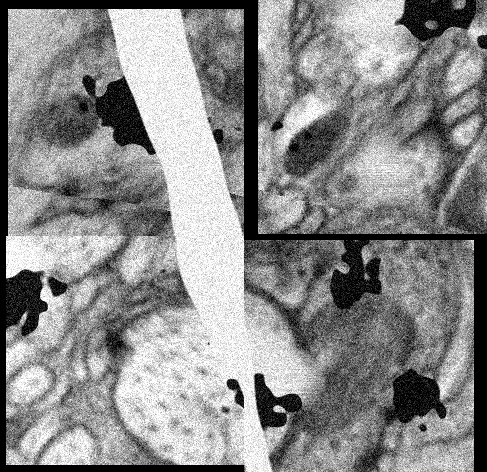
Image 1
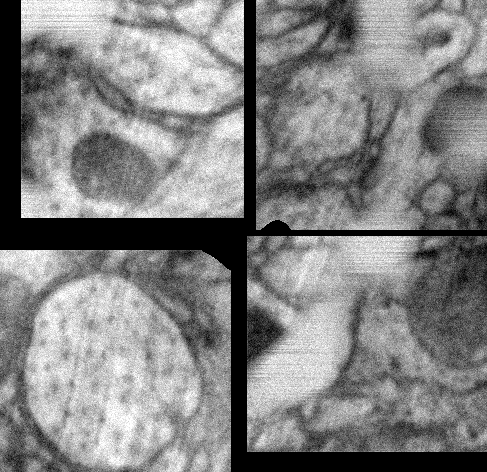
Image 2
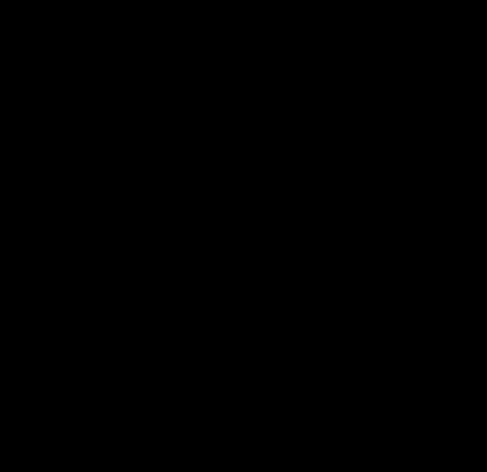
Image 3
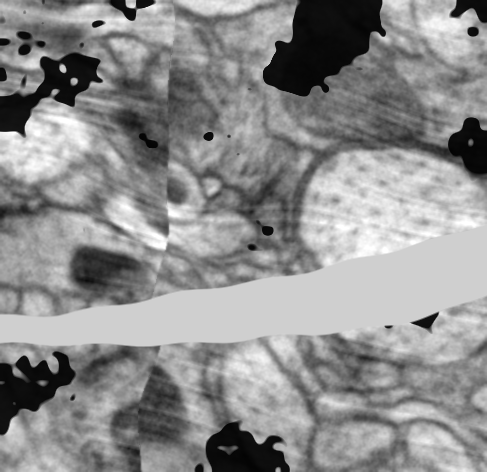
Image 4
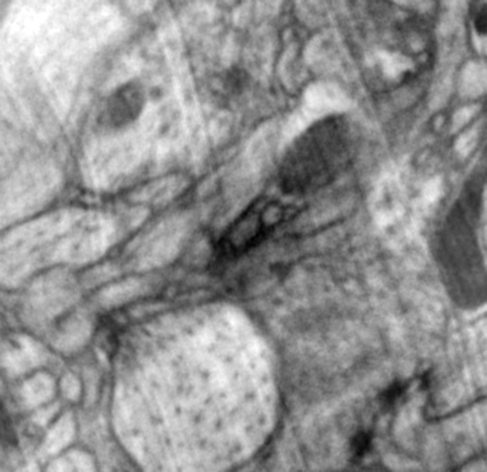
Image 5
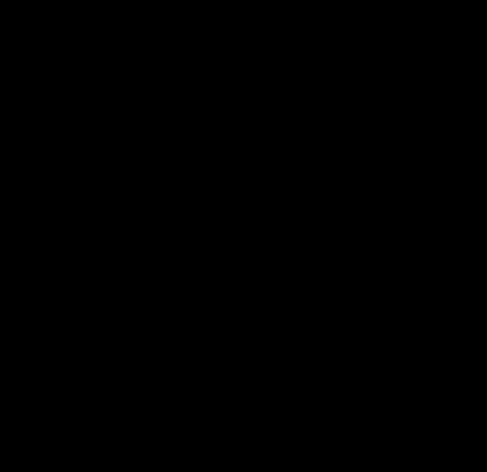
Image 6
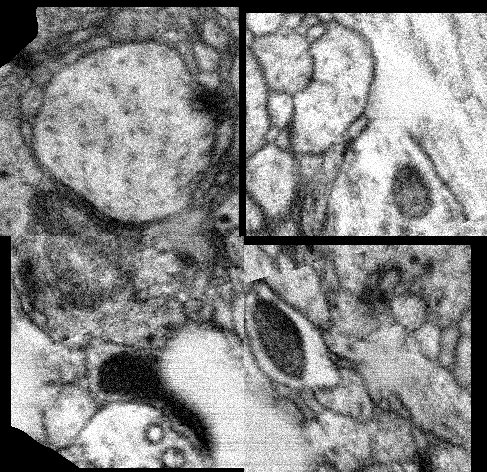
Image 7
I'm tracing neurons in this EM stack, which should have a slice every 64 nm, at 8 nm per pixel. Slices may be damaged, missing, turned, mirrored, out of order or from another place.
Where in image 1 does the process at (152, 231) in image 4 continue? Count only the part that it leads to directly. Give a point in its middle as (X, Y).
(317, 131)

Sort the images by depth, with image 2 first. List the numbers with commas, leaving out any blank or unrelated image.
2, 4, 1, 7, 5

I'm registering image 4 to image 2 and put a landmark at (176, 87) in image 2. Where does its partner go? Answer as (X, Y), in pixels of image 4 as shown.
(262, 433)

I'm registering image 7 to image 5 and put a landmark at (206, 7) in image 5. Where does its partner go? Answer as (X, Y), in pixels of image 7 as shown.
(456, 308)

